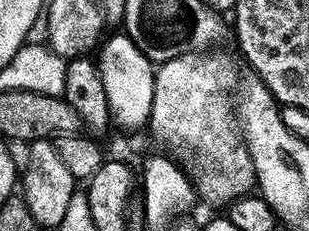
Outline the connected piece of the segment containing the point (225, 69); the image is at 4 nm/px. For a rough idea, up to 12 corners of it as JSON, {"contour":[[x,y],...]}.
{"contour":[[223,57],[158,65],[147,128],[195,191],[256,187]]}

